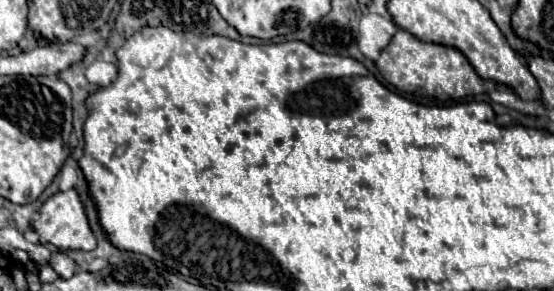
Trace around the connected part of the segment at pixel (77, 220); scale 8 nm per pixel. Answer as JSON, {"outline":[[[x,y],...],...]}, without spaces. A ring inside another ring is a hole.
{"outline":[[[75,189],[63,191],[63,193],[55,193],[53,197],[49,197],[39,213],[33,217],[31,221],[31,229],[39,235],[39,243],[41,245],[55,245],[61,251],[69,251],[69,249],[83,249],[83,251],[91,251],[97,247],[97,241],[89,229],[83,205],[79,201],[79,195]]]}

